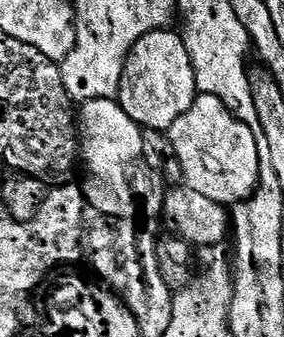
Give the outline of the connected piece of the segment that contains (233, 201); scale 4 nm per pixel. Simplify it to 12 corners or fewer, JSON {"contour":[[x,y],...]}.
{"contour":[[219,95],[172,123],[185,188],[227,207],[254,196],[256,135]]}

